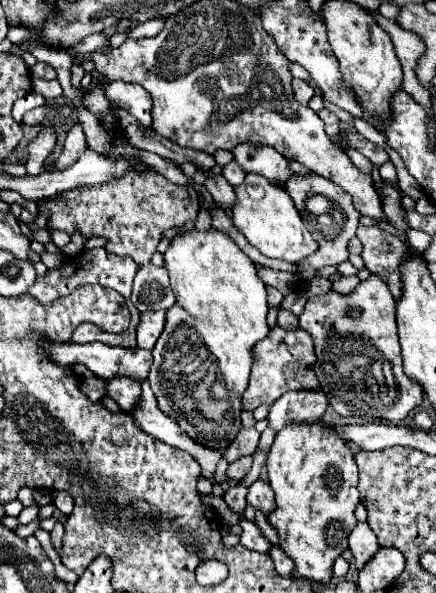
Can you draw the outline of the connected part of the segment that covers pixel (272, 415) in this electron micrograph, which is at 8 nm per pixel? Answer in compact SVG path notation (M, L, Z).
M288 391L274 401L268 413L268 425L280 431L288 423L314 423L320 421L328 407L322 391Z

